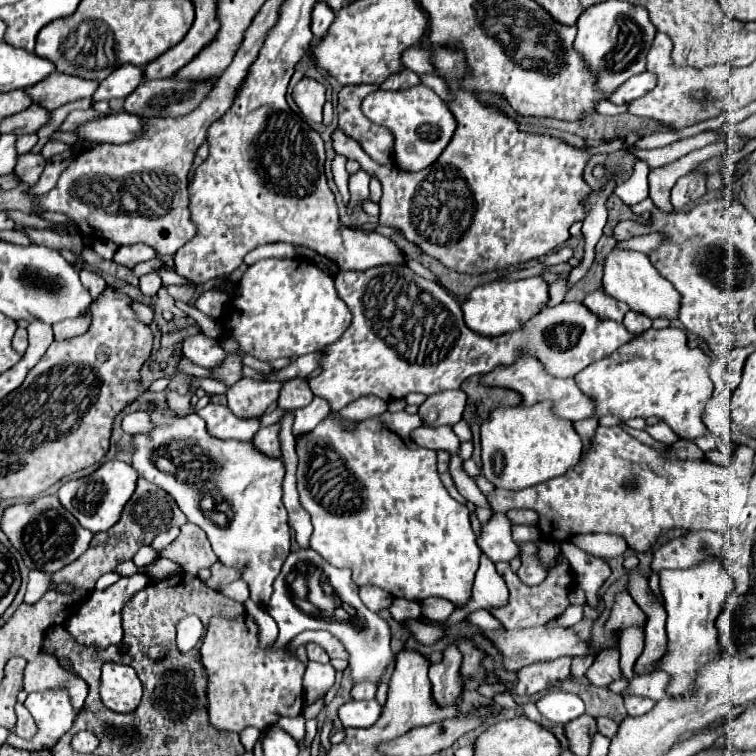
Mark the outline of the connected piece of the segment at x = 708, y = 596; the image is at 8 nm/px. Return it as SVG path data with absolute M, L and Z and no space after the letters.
M711 557L711 561L703 561L703 565L695 565L695 569L661 570L661 591L667 611L667 653L663 655L661 669L671 673L671 683L667 687L667 695L683 695L697 673L697 669L709 661L713 661L717 645L717 629L715 619L723 607L723 601L735 589L733 577L723 569L721 557Z

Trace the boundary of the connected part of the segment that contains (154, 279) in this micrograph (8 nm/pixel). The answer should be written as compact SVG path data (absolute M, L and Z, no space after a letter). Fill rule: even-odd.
M145 273L139 277L139 289L143 295L147 297L153 297L161 287L161 279L157 273Z

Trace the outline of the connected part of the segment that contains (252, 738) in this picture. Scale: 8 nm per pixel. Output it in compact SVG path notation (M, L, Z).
M249 727L249 729L243 729L241 731L241 743L243 743L245 751L251 751L253 753L253 747L259 741L259 735L261 735L261 731L257 731L255 727Z

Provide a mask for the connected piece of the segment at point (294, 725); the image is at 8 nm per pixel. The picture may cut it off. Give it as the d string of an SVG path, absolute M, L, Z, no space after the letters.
M303 715L293 717L293 719L281 719L277 725L281 729L285 729L289 735L293 735L295 741L301 741L305 735L305 717Z

